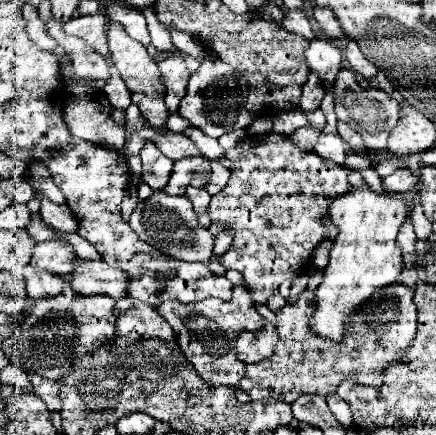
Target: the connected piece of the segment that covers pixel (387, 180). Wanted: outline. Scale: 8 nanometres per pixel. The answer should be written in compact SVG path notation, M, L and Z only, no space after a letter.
M397 170L391 176L383 178L383 188L385 192L395 192L395 194L405 194L417 186L417 176L411 174L409 170Z

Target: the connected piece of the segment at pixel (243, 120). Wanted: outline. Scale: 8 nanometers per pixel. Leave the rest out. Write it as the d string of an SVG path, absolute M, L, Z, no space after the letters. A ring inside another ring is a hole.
M205 58L199 70L191 74L191 80L187 84L187 94L181 98L181 104L179 104L179 116L189 120L191 126L201 128L207 136L213 136L213 138L219 138L237 128L245 128L253 118L243 108L247 98L247 88L249 86L245 78L241 78L241 74L235 68L231 68L229 64L223 64L221 60Z

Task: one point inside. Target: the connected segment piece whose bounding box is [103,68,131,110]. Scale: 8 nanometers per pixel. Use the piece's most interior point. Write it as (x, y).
(115, 90)

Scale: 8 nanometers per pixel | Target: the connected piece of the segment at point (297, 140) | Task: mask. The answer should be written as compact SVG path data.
M303 127L299 128L299 130L291 136L291 140L293 140L293 144L297 144L299 148L307 148L307 150L311 150L311 148L315 146L319 134L321 134L321 132L315 130L313 127Z

